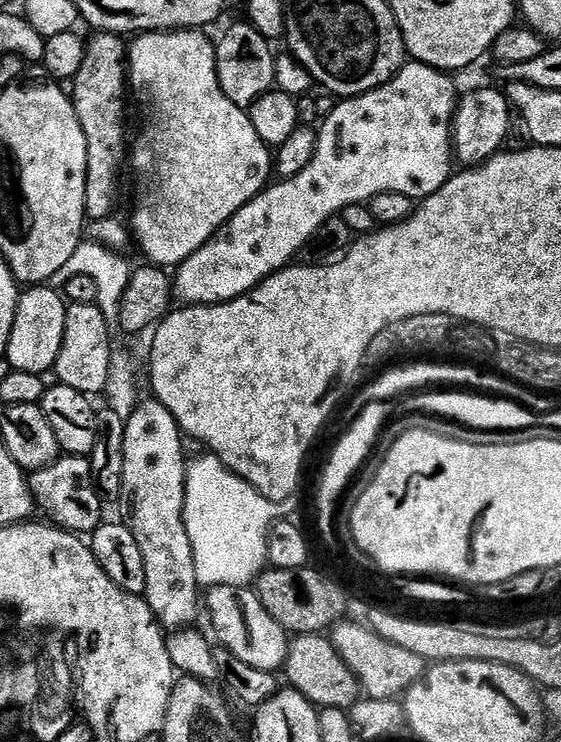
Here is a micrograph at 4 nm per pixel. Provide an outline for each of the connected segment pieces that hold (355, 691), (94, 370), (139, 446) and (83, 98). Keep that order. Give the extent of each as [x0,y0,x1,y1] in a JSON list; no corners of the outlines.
[[284,633,360,710],[54,303,114,397],[122,398,202,630],[70,32,126,221]]

